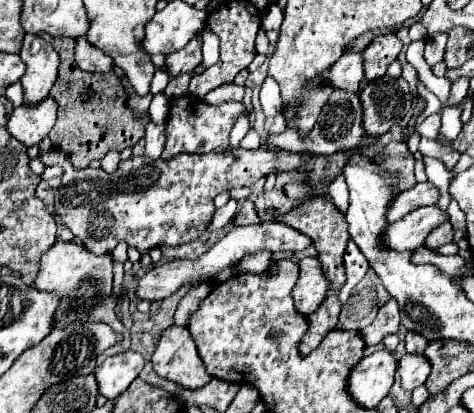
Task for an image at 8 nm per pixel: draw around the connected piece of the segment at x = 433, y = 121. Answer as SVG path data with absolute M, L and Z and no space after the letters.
M431 114L427 118L421 120L421 124L417 124L417 130L421 132L421 136L433 140L433 142L439 142L437 136L439 136L439 128L441 128L441 116L439 114Z

